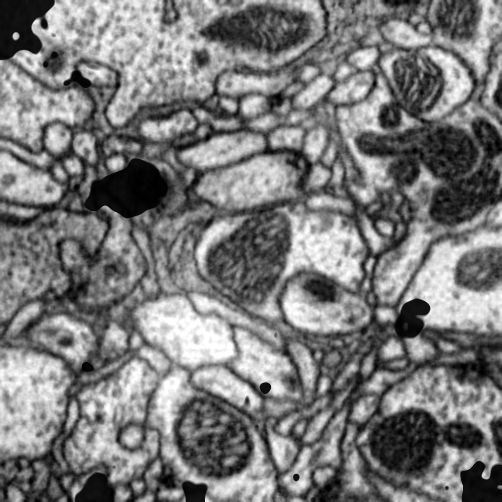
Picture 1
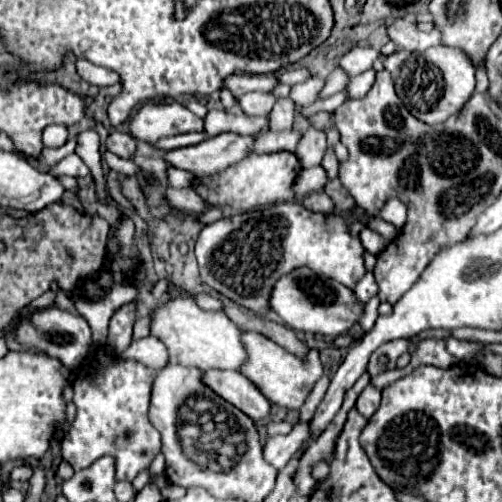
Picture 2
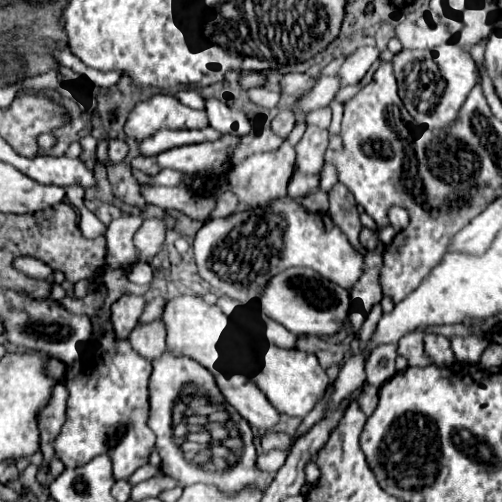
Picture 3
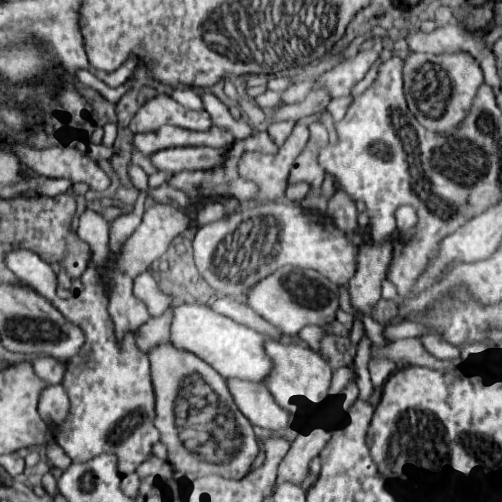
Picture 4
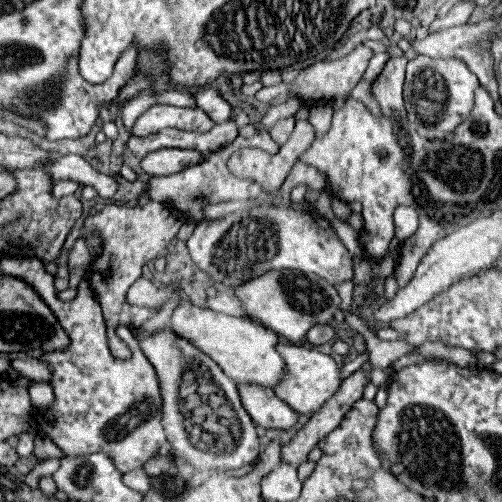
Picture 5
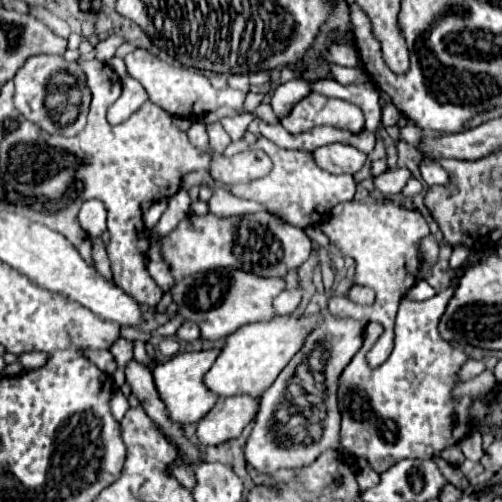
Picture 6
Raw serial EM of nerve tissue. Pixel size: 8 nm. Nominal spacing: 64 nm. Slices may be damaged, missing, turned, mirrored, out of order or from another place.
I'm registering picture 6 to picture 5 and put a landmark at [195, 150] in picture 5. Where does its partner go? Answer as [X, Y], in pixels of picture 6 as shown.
[302, 149]

